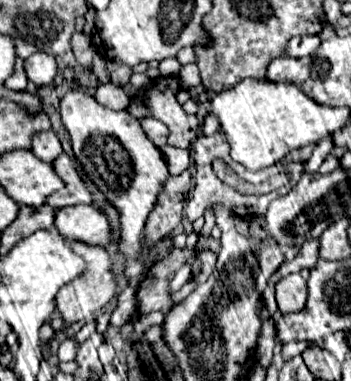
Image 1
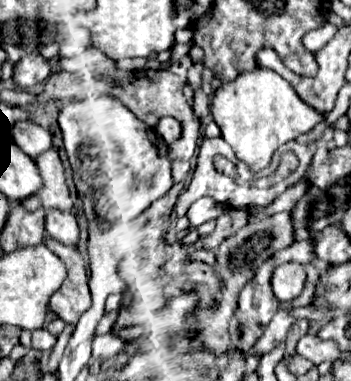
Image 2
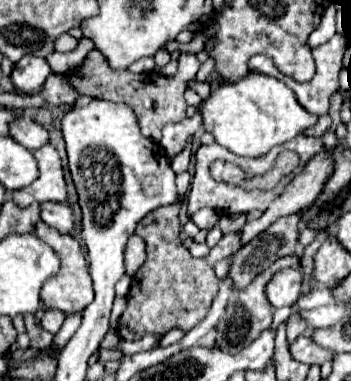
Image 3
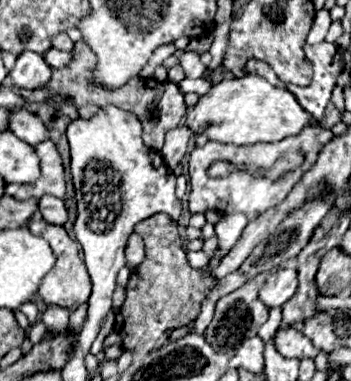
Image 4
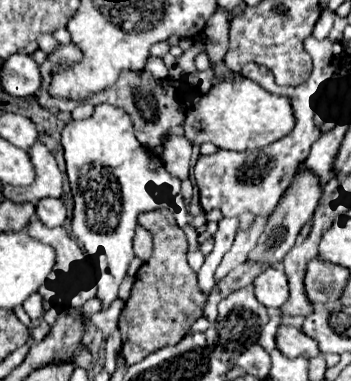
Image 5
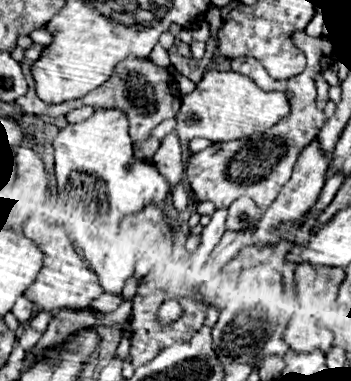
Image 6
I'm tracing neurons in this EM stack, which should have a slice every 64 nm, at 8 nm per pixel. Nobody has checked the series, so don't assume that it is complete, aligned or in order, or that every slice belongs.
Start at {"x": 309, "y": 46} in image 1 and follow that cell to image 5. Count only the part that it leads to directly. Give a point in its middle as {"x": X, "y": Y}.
{"x": 326, "y": 22}

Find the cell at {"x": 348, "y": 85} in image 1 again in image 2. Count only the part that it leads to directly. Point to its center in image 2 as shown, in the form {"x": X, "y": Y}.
{"x": 320, "y": 93}

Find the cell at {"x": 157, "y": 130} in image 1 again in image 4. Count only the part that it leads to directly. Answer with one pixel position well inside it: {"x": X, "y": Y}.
{"x": 177, "y": 140}

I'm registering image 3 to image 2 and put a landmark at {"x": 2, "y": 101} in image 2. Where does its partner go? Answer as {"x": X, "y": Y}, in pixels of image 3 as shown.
{"x": 6, "y": 101}

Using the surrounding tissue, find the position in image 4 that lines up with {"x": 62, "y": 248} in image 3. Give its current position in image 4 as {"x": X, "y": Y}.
{"x": 62, "y": 246}

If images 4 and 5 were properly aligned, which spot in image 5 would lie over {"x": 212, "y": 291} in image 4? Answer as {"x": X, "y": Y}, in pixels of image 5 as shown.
{"x": 215, "y": 292}

